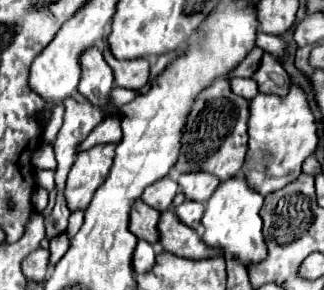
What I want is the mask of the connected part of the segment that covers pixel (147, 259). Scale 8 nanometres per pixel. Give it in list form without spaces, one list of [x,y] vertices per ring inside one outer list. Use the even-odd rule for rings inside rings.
[[[140,240],[138,246],[136,246],[136,254],[134,254],[134,270],[136,274],[140,272],[146,272],[154,266],[154,248],[152,244],[148,244],[146,240]]]

